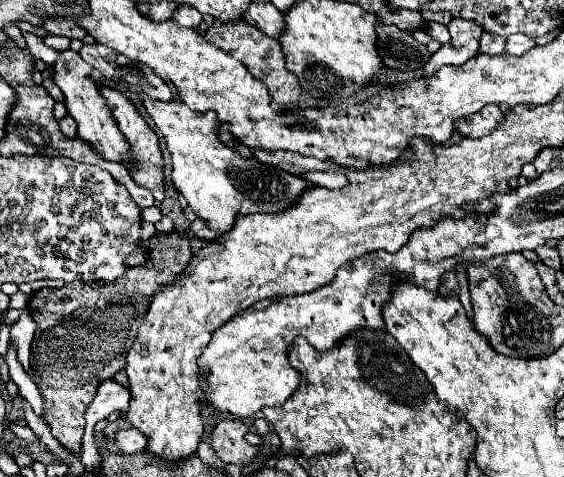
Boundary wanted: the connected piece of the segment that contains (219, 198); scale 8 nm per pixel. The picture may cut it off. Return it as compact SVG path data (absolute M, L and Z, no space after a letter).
M140 96L144 108L156 122L156 128L166 140L166 148L172 156L172 182L178 192L184 194L198 218L216 232L228 232L234 224L236 212L278 212L290 208L304 188L312 184L294 178L286 170L272 168L254 158L242 158L238 152L224 146L218 138L218 120L214 112L194 112L184 102L170 100L158 102L154 98Z

